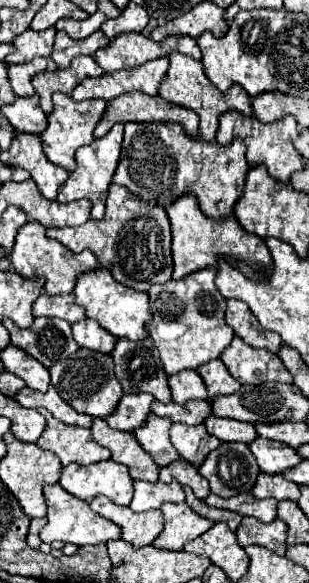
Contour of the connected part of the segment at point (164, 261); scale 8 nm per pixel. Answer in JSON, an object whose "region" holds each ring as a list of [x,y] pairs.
{"region":[[[111,185],[107,197],[107,211],[101,221],[89,219],[79,227],[47,229],[47,237],[61,241],[73,253],[89,249],[111,275],[125,287],[137,291],[149,291],[155,283],[167,283],[171,279],[171,223],[165,211],[159,207],[147,207],[143,201],[135,199],[125,187]]]}

